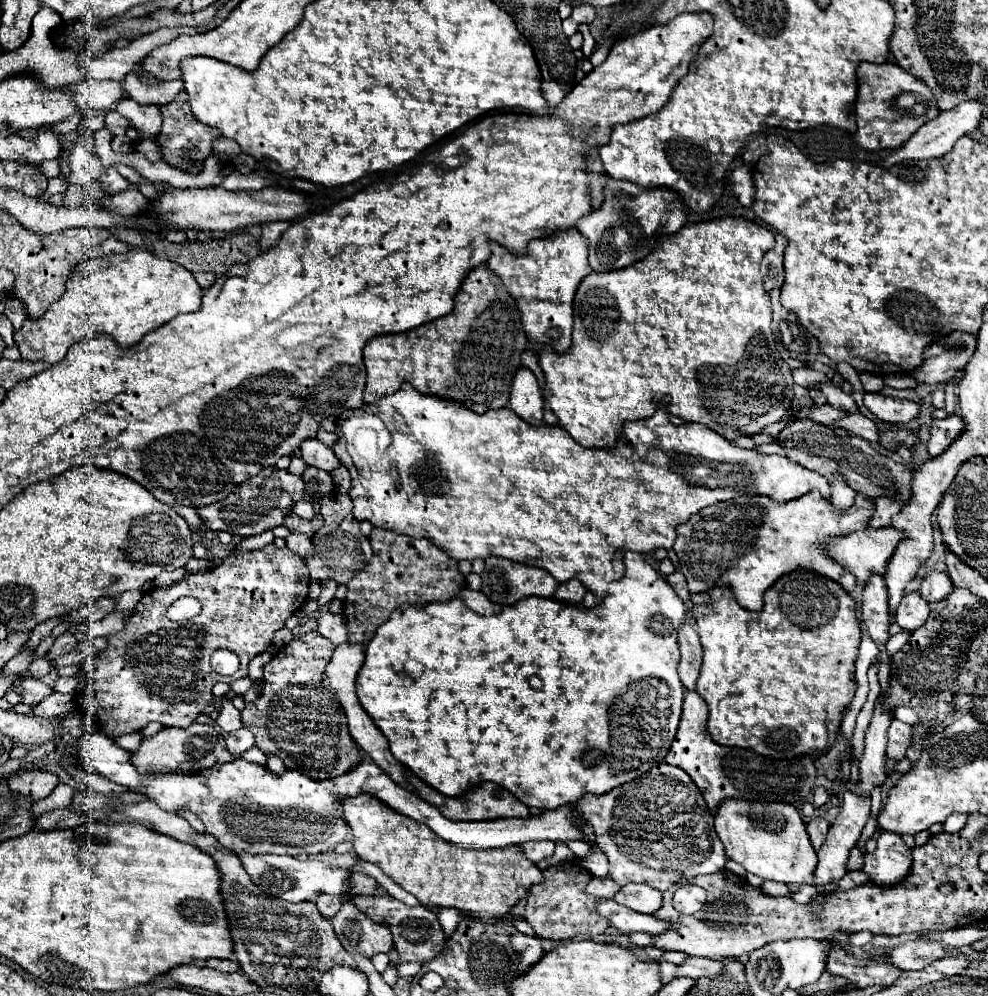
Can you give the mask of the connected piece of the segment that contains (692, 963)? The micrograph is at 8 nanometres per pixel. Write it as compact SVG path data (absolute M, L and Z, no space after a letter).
M691 957L687 959L683 965L679 965L679 975L687 975L687 977L711 977L711 975L717 975L723 971L723 963L721 961L713 961L713 959L706 959L702 957Z

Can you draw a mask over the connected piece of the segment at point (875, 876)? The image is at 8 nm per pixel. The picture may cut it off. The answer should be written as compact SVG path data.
M881 831L877 837L877 849L865 855L863 871L881 887L899 883L911 871L911 849L899 835Z

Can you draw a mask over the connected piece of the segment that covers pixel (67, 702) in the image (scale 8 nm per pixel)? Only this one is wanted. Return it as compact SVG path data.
M53 693L53 695L49 695L45 701L41 701L41 703L33 709L33 713L35 713L37 717L49 719L49 717L65 715L65 713L73 711L73 707L75 707L75 697L73 697L73 695Z

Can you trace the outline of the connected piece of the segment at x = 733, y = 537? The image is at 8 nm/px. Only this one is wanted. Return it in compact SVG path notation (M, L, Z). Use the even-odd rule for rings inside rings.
M817 489L805 493L799 499L787 501L787 503L775 503L769 497L761 495L741 495L725 503L717 503L711 507L705 507L701 513L693 515L687 523L679 525L677 529L677 541L673 545L677 557L679 557L679 571L685 575L689 591L691 593L705 593L713 589L715 585L725 585L733 591L737 603L743 609L749 611L761 611L763 609L763 593L777 581L781 575L801 571L813 571L817 575L827 575L827 579L839 583L847 593L851 593L857 585L857 579L845 571L837 561L825 555L825 543L831 537L849 535L853 531L863 531L873 515L875 503L867 499L863 493L857 493L855 505L843 513L837 513L835 507L821 497Z

